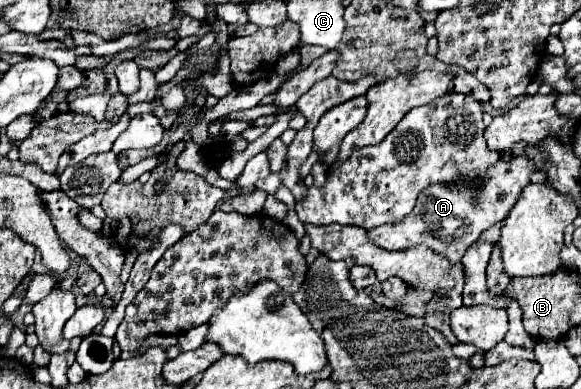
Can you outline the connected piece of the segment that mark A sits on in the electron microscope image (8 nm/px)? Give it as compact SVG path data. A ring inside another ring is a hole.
M514 156L510 162L496 162L490 170L478 170L452 184L430 184L416 200L414 210L398 224L384 224L368 230L372 244L384 250L410 250L426 244L430 250L442 254L450 264L462 260L464 252L478 240L480 232L500 222L514 202L518 202L524 186L530 184L530 176L536 172L534 162L528 156ZM484 176L484 178L472 178Z

